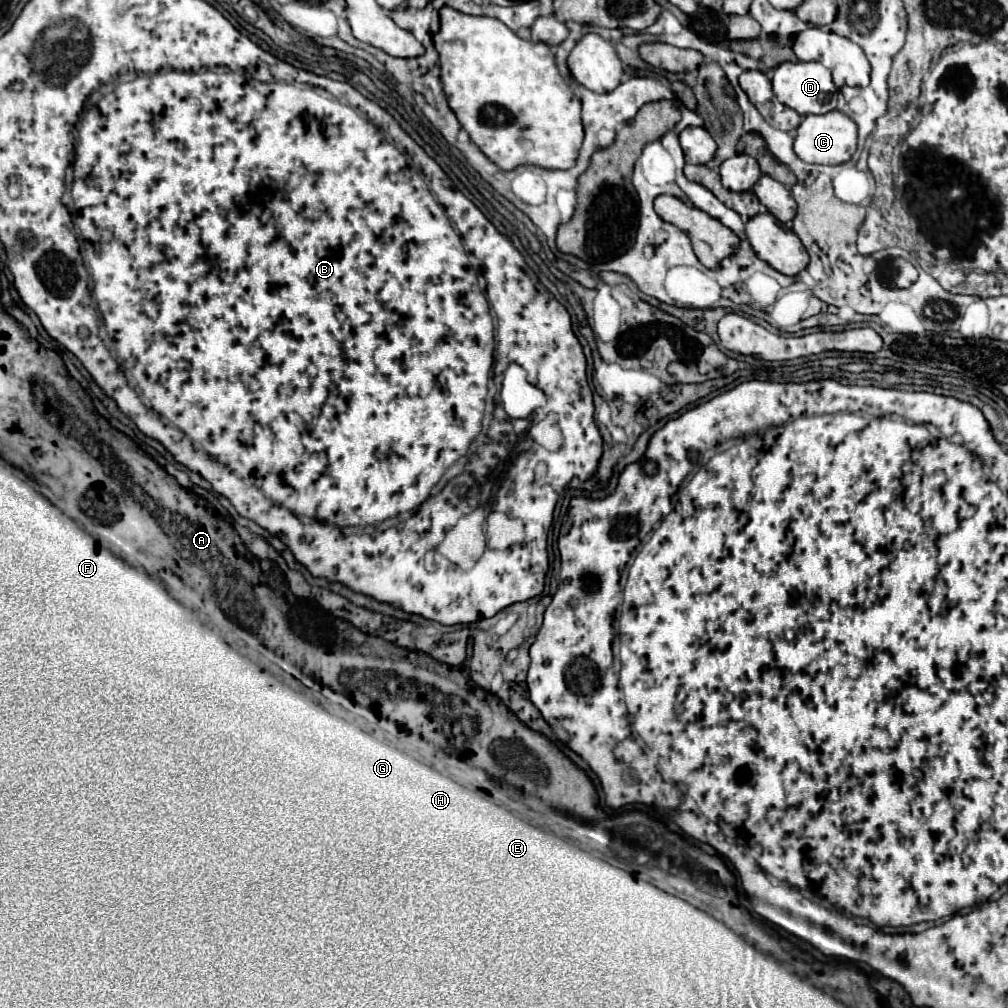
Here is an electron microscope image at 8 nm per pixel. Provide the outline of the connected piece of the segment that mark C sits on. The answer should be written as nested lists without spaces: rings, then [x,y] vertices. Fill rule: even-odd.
[[[829,111],[827,115],[807,115],[797,127],[795,137],[795,153],[805,163],[819,165],[841,165],[851,159],[857,149],[857,127],[855,123],[841,111]]]

